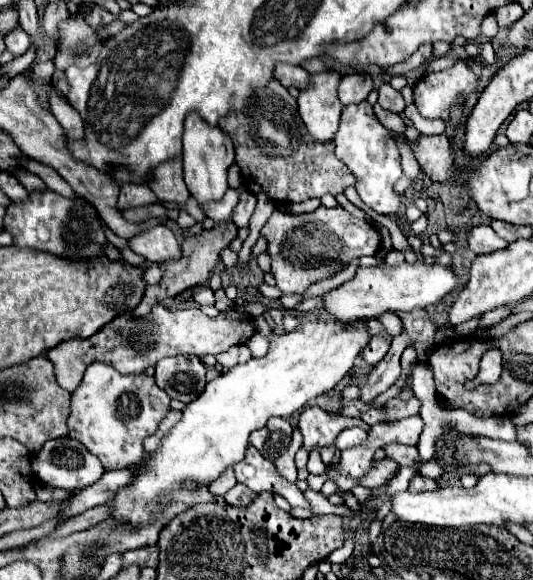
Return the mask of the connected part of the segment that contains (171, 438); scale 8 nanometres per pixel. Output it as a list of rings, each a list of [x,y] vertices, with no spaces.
[[[262,315],[254,319],[254,324],[258,333],[267,336],[269,352],[263,358],[251,358],[247,364],[239,364],[207,382],[203,394],[187,404],[181,422],[163,438],[159,450],[143,456],[139,462],[143,472],[133,478],[131,486],[123,488],[107,502],[115,520],[125,520],[131,526],[145,526],[151,514],[167,504],[167,494],[183,488],[183,480],[197,480],[199,486],[211,484],[225,468],[245,456],[253,430],[263,428],[271,416],[289,418],[309,400],[333,390],[371,340],[367,322],[341,324],[313,320],[285,334],[273,334]]]

